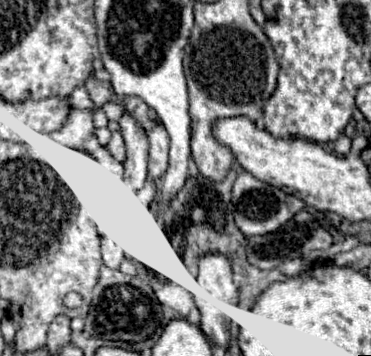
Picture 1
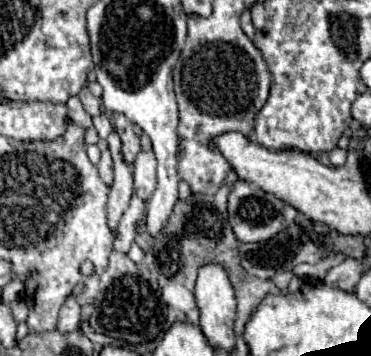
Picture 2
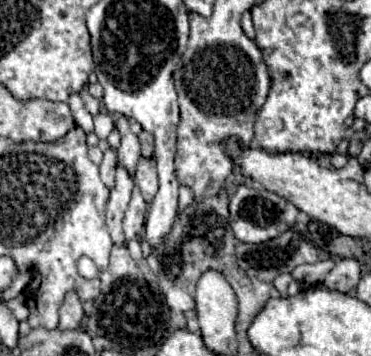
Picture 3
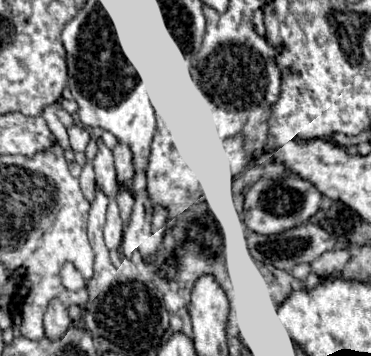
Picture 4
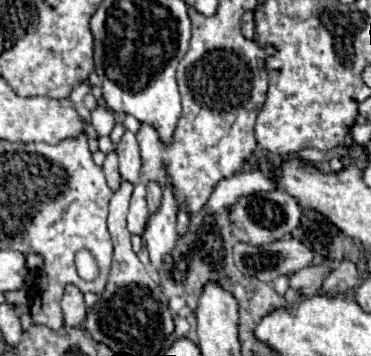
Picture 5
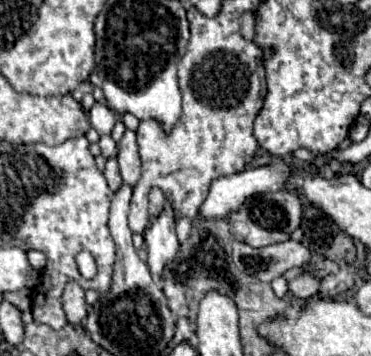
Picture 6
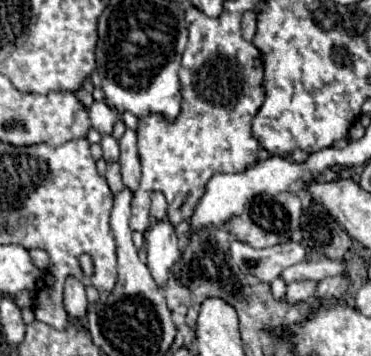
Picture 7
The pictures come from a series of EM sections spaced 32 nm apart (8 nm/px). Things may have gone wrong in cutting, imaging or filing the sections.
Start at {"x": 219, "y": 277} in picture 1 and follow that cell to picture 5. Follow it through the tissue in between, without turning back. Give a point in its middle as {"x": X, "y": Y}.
{"x": 218, "y": 311}

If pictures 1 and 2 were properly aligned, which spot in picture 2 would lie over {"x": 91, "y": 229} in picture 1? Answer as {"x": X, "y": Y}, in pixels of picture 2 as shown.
{"x": 102, "y": 213}

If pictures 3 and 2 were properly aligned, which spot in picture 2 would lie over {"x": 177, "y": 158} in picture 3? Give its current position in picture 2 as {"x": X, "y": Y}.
{"x": 177, "y": 158}

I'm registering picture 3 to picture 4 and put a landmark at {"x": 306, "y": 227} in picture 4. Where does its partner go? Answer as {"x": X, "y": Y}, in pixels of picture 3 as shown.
{"x": 287, "y": 239}

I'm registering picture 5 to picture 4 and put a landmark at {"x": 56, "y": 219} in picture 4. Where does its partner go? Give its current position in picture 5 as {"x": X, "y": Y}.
{"x": 70, "y": 209}

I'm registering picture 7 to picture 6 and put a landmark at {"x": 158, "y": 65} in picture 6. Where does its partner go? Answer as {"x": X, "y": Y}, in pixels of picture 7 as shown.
{"x": 158, "y": 65}

